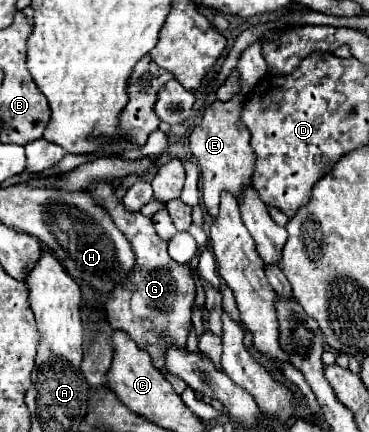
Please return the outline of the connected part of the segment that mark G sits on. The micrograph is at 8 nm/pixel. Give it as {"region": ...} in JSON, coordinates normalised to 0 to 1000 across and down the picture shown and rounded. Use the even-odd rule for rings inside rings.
{"region":[[[249,421],[233,440],[249,449],[249,463],[298,495],[304,514],[341,546],[369,593],[369,611],[347,630],[347,653],[314,657],[309,676],[293,681],[287,722],[293,722],[298,755],[309,764],[341,769],[379,810],[396,810],[412,824],[412,838],[423,843],[423,852],[434,861],[450,861],[450,875],[466,889],[466,898],[482,912],[493,912],[509,898],[509,889],[450,856],[444,806],[450,796],[466,796],[488,810],[509,810],[504,787],[520,764],[520,704],[531,685],[531,653],[520,644],[520,620],[515,611],[482,611],[455,593],[455,579],[450,579],[455,560],[444,560],[423,542],[412,509],[379,491],[341,486],[331,472],[331,458],[314,449],[298,421]]]}

